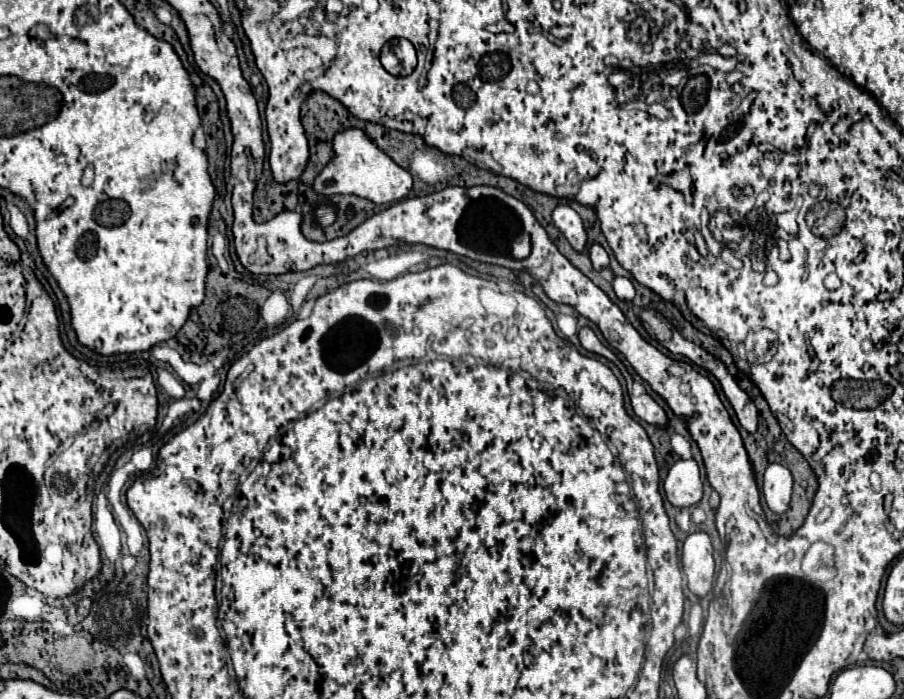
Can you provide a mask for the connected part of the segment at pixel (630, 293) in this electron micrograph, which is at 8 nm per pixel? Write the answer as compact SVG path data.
M616 276L613 280L613 289L616 296L622 301L633 300L636 294L633 283L626 277Z

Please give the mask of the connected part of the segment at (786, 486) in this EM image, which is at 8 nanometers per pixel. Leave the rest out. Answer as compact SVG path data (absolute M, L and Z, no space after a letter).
M770 463L763 476L762 493L774 513L784 513L792 495L792 475L788 468L779 463Z

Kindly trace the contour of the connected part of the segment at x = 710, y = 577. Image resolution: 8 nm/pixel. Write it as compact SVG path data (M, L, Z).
M694 531L686 537L682 547L682 569L688 589L696 597L706 597L714 581L714 559L710 537L702 531Z

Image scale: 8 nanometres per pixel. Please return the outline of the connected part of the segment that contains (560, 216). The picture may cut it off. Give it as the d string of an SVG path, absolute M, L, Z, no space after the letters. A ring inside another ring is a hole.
M564 205L564 209L556 209L554 213L556 213L554 225L562 231L562 235L570 241L570 245L576 251L584 251L586 249L586 231L584 231L580 215L570 205Z

